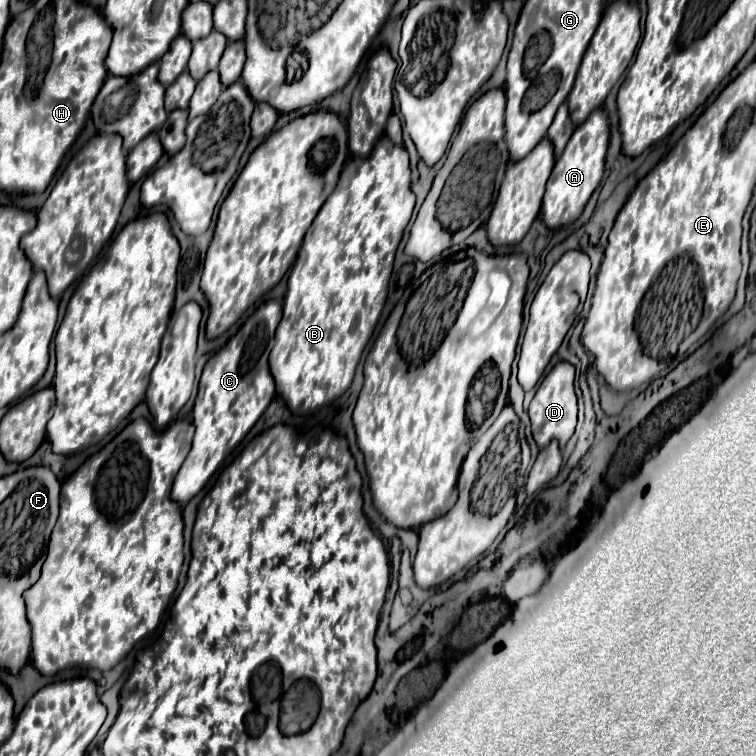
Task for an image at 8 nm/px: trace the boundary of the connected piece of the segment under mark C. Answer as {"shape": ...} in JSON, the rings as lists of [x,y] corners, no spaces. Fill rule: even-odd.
{"shape":[[[266,300],[254,314],[240,326],[240,330],[214,354],[204,370],[198,384],[198,396],[194,402],[194,442],[188,458],[176,474],[172,486],[172,498],[184,506],[196,496],[208,478],[216,472],[222,460],[236,448],[236,444],[248,434],[248,430],[262,416],[270,400],[274,398],[274,378],[270,376],[268,354],[274,346],[274,330],[282,318],[282,306],[276,300]]]}

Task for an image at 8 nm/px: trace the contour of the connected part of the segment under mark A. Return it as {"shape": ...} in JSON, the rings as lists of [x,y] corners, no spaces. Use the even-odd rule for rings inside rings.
{"shape":[[[596,108],[586,118],[586,122],[582,122],[574,130],[562,156],[556,160],[556,166],[546,184],[546,194],[542,202],[542,220],[548,228],[566,226],[574,222],[584,210],[588,198],[592,196],[592,192],[596,190],[596,186],[604,176],[604,156],[608,149],[608,136],[610,136],[610,124],[602,108]]]}

